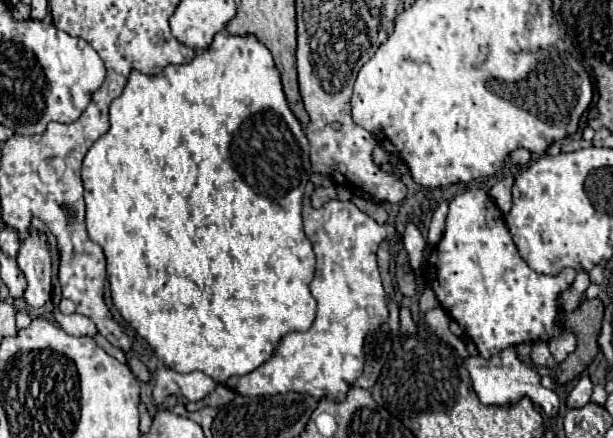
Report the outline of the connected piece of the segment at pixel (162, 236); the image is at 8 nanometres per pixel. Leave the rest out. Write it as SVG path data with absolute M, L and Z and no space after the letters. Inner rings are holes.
M216 33L212 43L204 49L204 51L198 51L196 57L186 63L186 65L168 65L162 73L158 75L144 75L140 71L132 71L130 73L130 79L122 91L122 95L118 99L112 101L110 105L110 129L98 137L94 141L94 145L88 149L86 157L84 157L84 163L82 163L82 181L84 181L84 201L86 201L86 227L88 227L88 235L94 243L98 243L104 253L106 253L106 261L108 261L108 281L110 281L110 289L112 289L112 299L114 299L114 305L116 309L120 311L120 315L150 343L150 347L154 347L158 359L168 365L170 369L178 371L178 373L190 373L190 371L202 371L206 373L208 377L212 377L216 383L224 383L228 377L234 377L234 375L246 375L250 371L254 371L260 363L264 363L264 359L270 359L272 357L272 351L276 349L276 343L290 331L308 331L310 325L314 323L316 319L316 301L314 297L310 295L310 281L314 277L314 251L312 251L312 245L308 241L308 237L304 235L302 231L302 195L304 195L304 187L310 179L310 155L308 155L308 139L306 139L306 133L302 131L302 125L300 121L294 117L294 113L290 111L288 107L288 101L286 101L286 95L282 91L282 83L280 83L280 73L274 65L274 59L268 51L268 47L254 35L228 35L228 33Z

